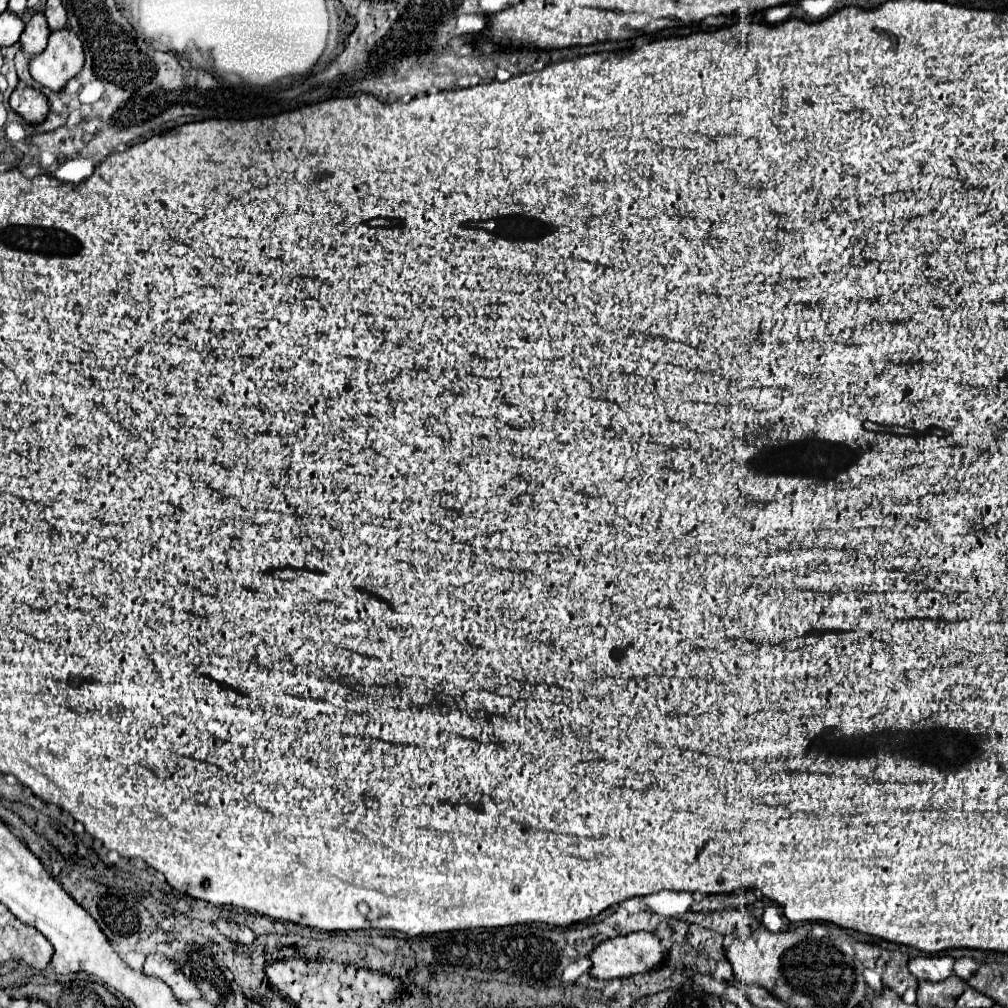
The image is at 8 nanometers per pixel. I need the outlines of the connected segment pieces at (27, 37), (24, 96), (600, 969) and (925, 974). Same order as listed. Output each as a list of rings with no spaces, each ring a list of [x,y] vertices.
[[[42,12],[34,14],[28,22],[26,22],[26,28],[20,36],[20,44],[22,44],[22,52],[28,54],[28,56],[36,56],[40,52],[44,52],[44,46],[48,42],[48,24],[46,24],[46,18]]]
[[[16,88],[10,96],[10,106],[30,124],[42,124],[48,116],[48,100],[34,88]]]
[[[632,932],[628,936],[618,936],[612,940],[602,942],[600,946],[596,946],[596,950],[590,954],[592,960],[592,978],[600,978],[600,980],[614,980],[614,978],[628,978],[634,974],[644,974],[650,972],[652,968],[660,966],[666,958],[666,948],[662,946],[662,942],[658,940],[656,934],[652,932]]]
[[[918,956],[908,964],[916,980],[928,980],[928,982],[946,980],[948,976],[954,974],[952,966],[954,966],[952,956]]]

